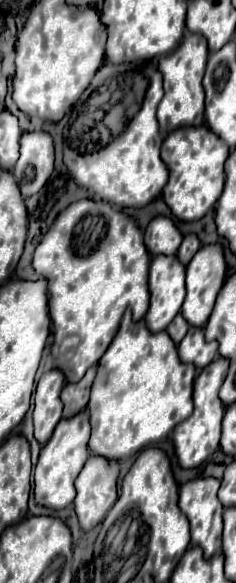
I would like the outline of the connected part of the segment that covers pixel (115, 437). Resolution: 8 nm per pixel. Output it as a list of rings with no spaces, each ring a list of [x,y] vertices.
[[[127,310],[117,336],[113,338],[109,350],[97,366],[97,376],[91,388],[89,418],[91,418],[91,440],[87,444],[89,452],[103,456],[109,462],[121,462],[139,454],[149,444],[165,440],[177,424],[193,414],[193,384],[197,370],[193,364],[183,364],[177,356],[177,346],[167,332],[153,334],[147,330],[145,322],[135,322]]]

